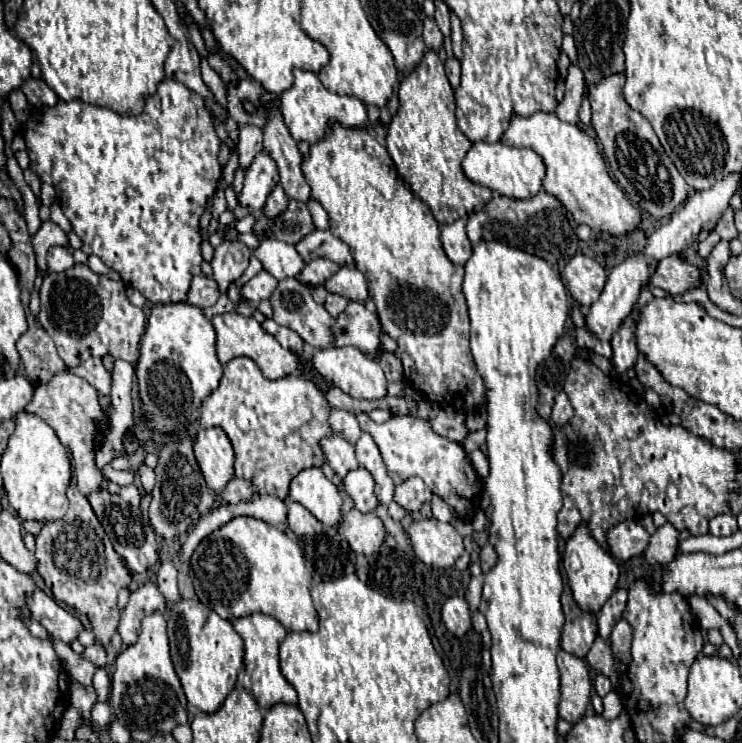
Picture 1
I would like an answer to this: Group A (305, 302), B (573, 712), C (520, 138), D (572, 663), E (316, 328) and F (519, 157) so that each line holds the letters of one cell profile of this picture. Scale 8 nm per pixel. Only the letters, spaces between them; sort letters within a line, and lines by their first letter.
A E
B D
C
F

